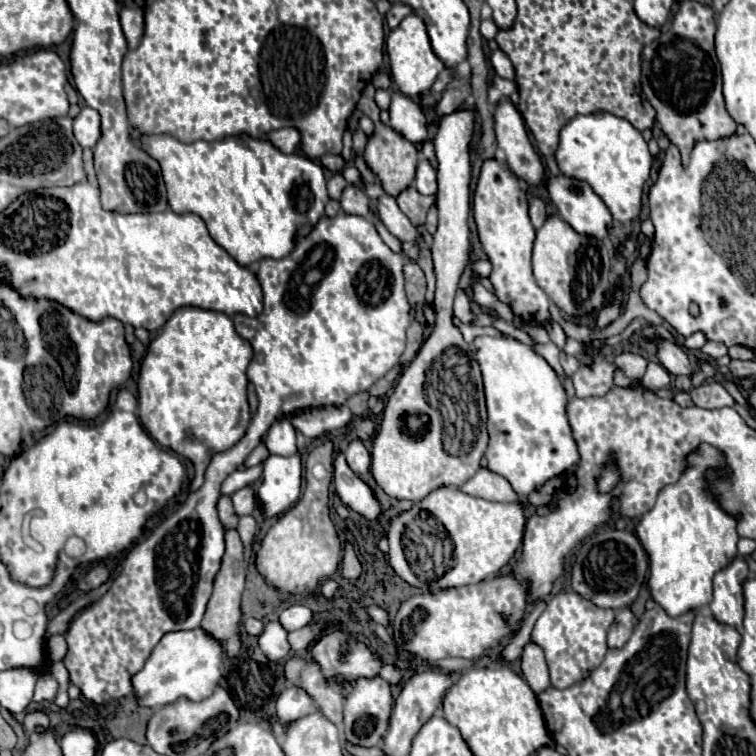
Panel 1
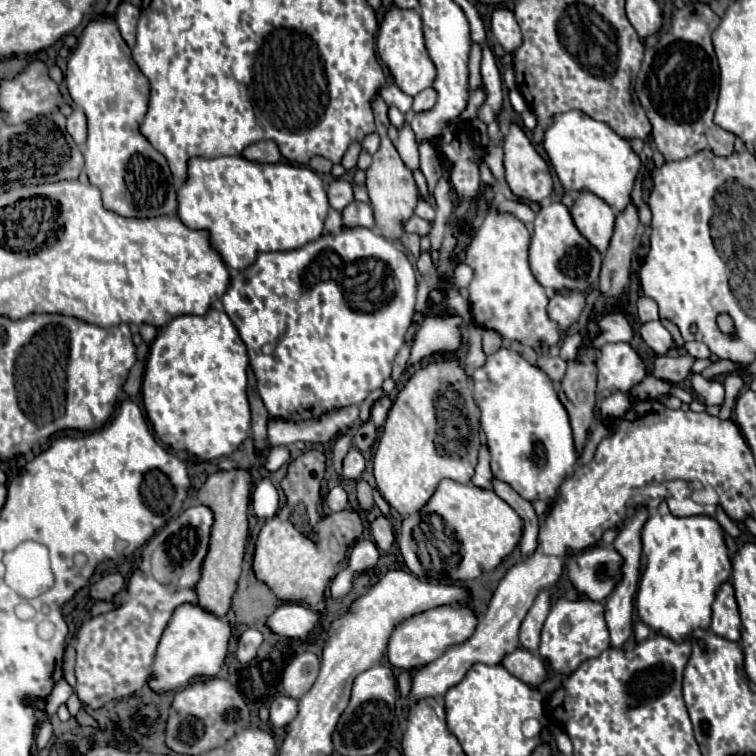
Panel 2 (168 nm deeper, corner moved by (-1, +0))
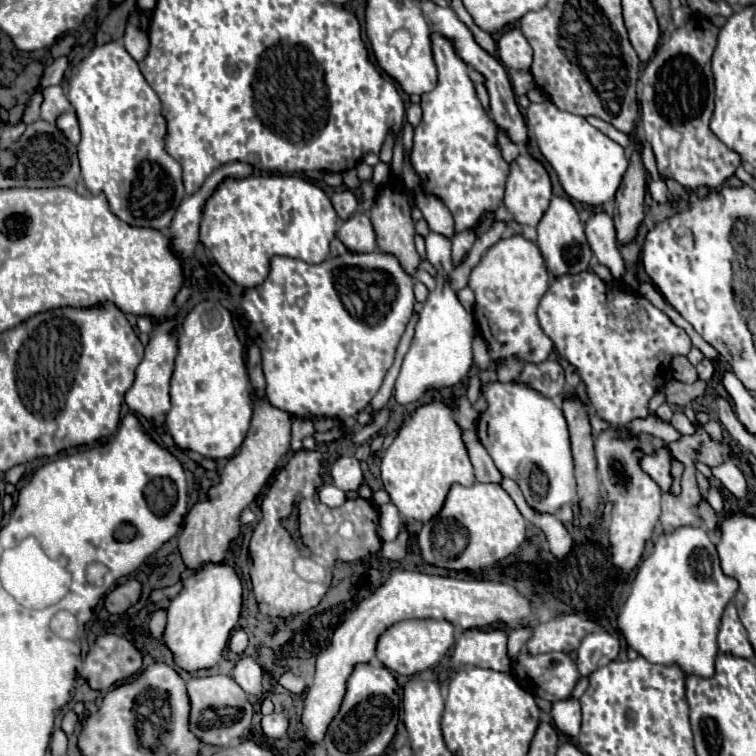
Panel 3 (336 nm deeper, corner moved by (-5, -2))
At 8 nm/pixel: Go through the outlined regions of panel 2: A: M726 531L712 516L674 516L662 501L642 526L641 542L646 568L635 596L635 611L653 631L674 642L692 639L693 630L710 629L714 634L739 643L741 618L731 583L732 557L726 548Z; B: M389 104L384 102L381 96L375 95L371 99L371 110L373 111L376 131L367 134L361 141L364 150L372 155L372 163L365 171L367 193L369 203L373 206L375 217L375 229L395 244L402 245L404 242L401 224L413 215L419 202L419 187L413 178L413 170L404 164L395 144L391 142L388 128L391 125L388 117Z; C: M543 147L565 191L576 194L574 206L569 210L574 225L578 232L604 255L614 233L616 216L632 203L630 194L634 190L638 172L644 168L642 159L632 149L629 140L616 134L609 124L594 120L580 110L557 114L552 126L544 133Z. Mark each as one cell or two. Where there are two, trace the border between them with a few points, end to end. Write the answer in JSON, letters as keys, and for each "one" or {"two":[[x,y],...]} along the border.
{"A":{"two":[[730,581],[724,581],[715,591],[710,607],[709,628]]},"B":{"two":[[376,130],[380,140],[378,147],[372,155]]},"C":{"two":[[575,193],[580,190],[589,190],[601,197],[617,214]]}}

